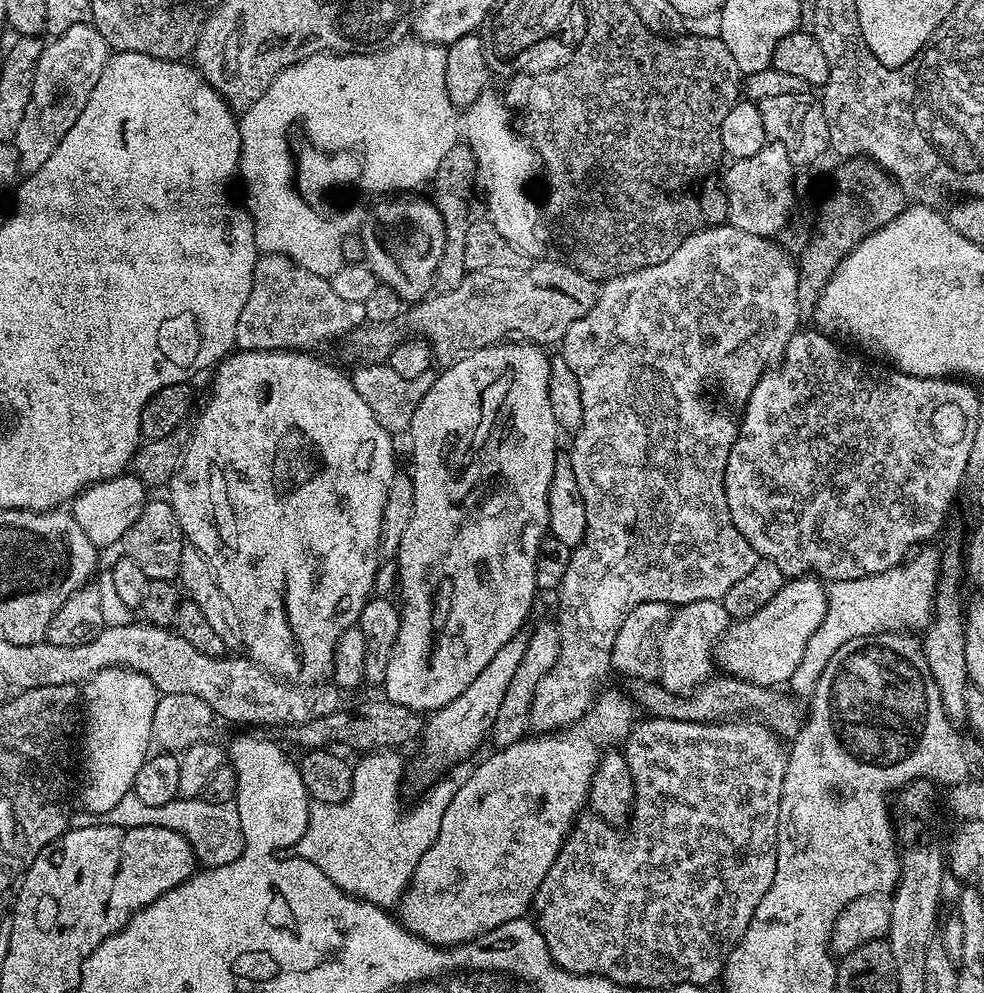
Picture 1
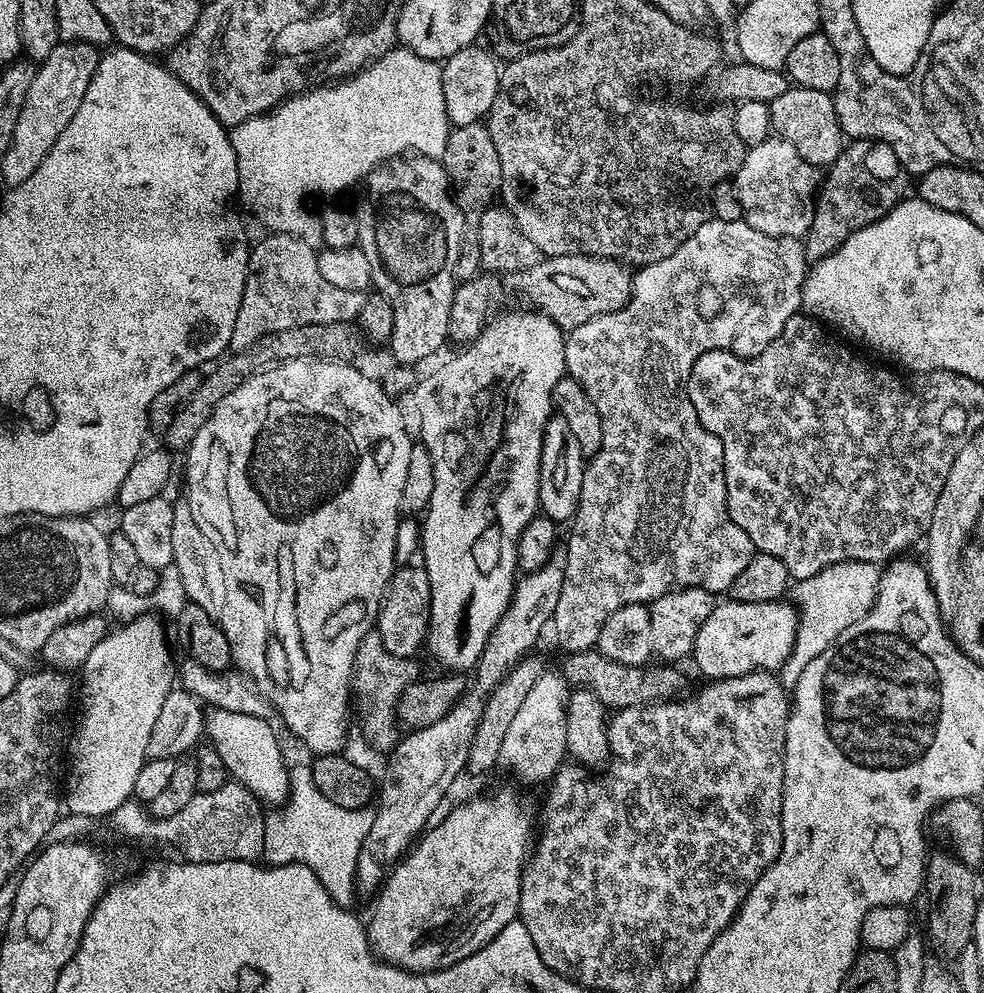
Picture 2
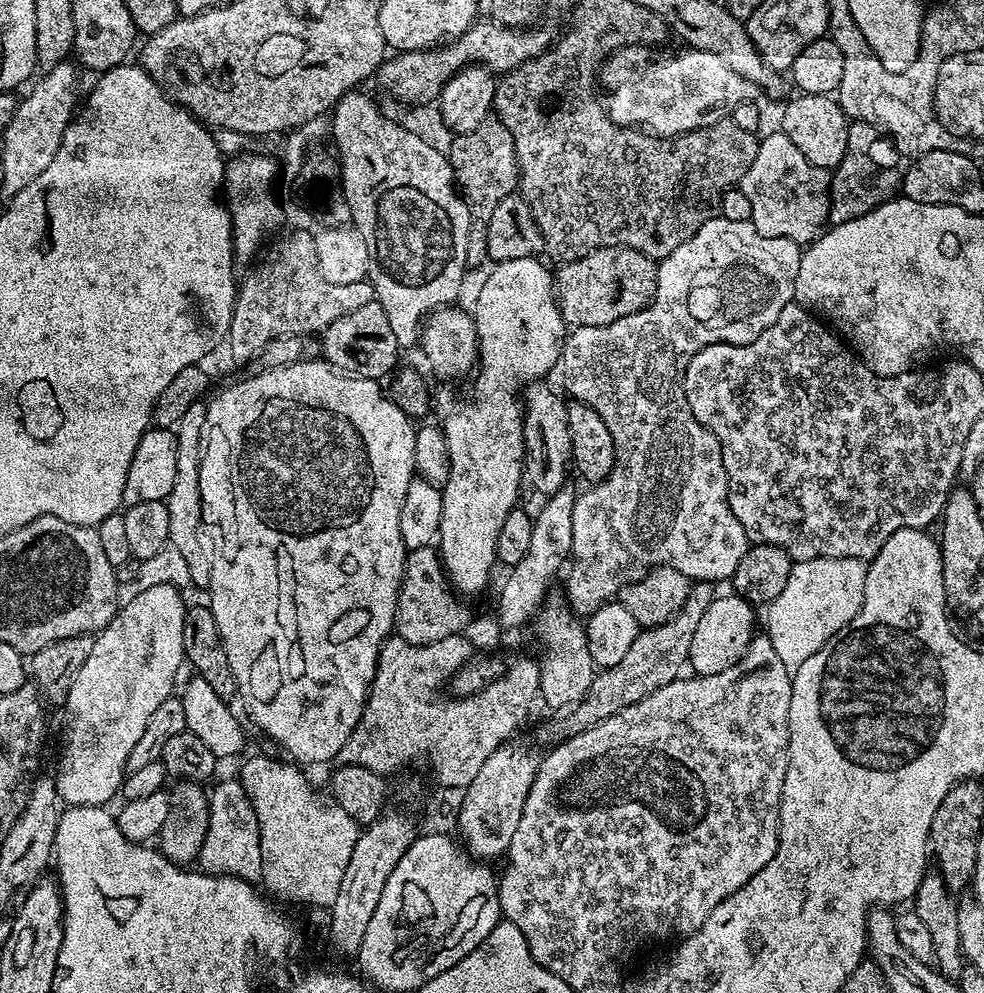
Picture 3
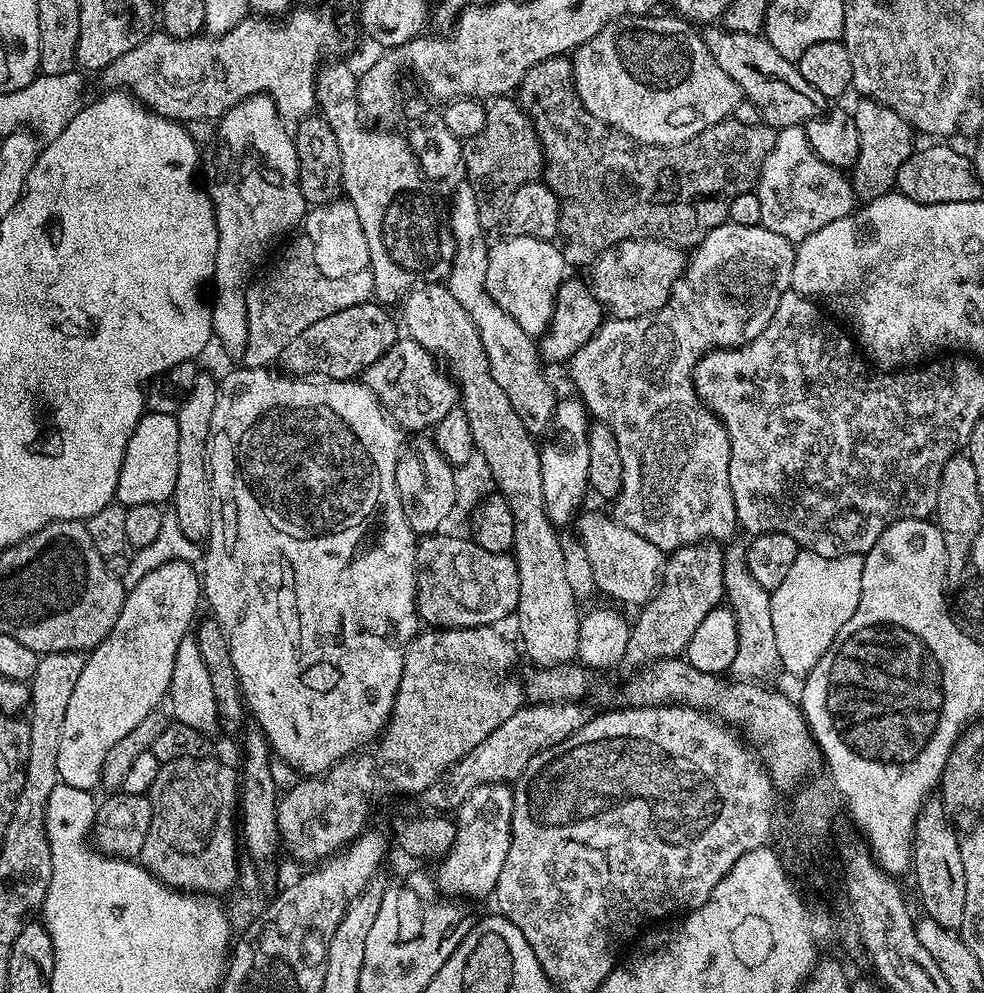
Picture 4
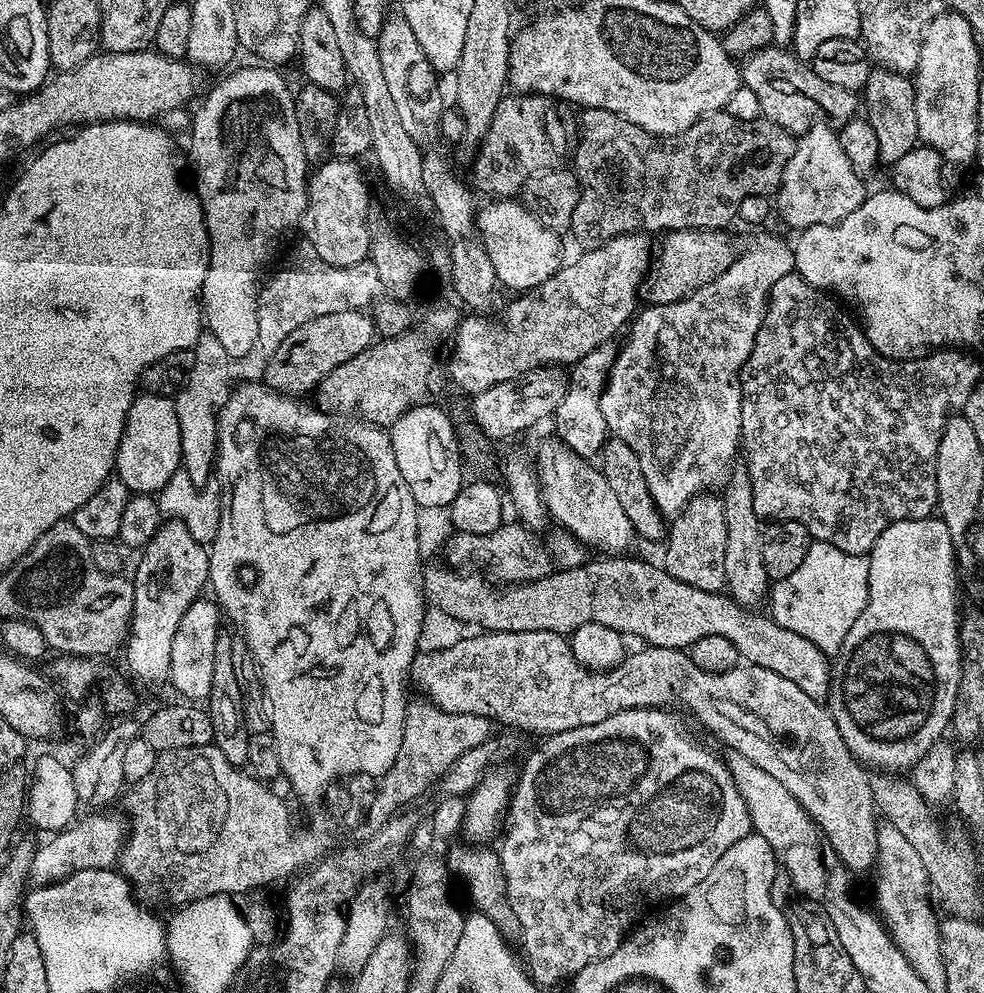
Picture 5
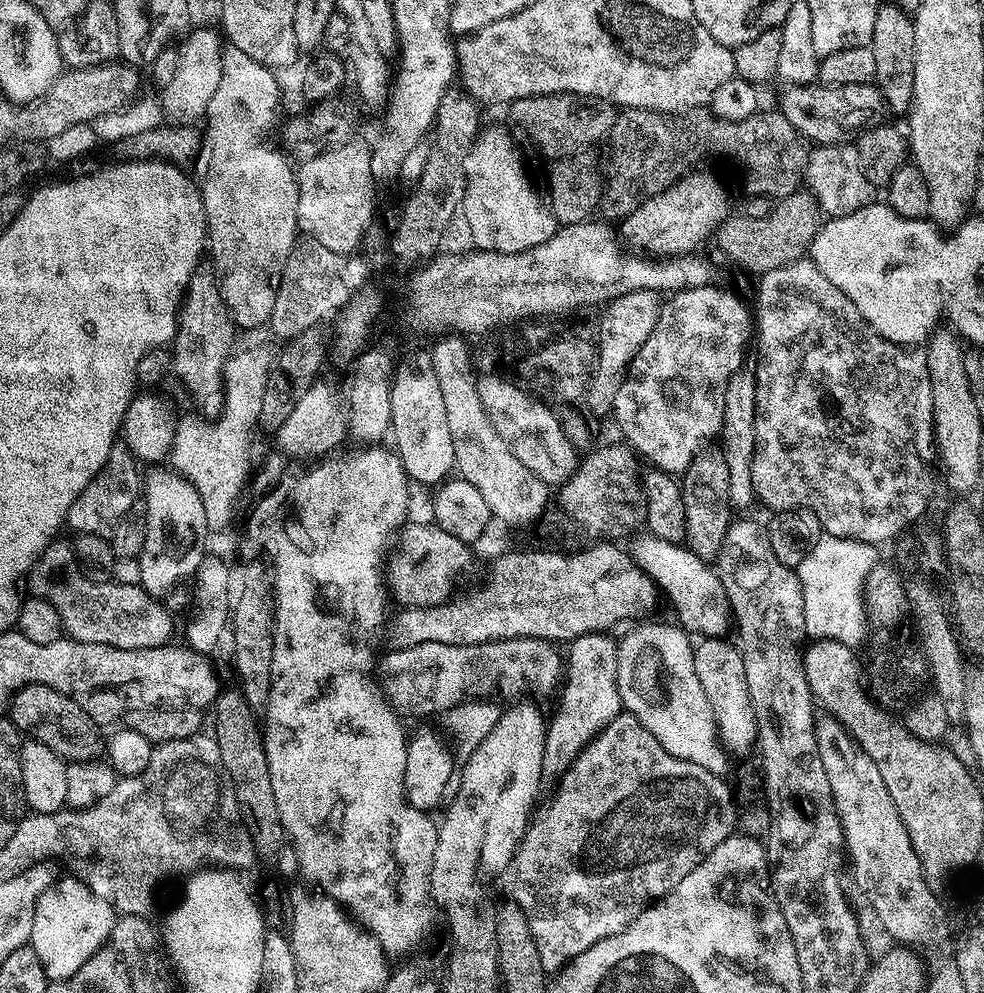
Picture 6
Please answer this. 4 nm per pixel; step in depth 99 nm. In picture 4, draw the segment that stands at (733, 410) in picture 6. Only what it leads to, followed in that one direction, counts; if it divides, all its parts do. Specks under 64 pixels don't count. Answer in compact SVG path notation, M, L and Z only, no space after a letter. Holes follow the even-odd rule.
M729 543L724 554L724 595L738 626L738 654L734 654L730 672L733 677L760 682L765 679L763 676L772 676L781 671L774 622L770 619L772 593L766 591L760 585L759 578L750 571L745 545L736 543Z

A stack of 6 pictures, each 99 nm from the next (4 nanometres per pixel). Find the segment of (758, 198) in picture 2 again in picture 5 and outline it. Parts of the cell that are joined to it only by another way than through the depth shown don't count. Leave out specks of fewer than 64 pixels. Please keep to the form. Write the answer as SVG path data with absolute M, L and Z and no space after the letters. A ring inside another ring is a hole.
M813 124L797 139L796 149L786 162L780 189L774 193L774 208L795 230L819 224L837 224L862 206L866 189L865 177L850 166L839 135L827 124Z

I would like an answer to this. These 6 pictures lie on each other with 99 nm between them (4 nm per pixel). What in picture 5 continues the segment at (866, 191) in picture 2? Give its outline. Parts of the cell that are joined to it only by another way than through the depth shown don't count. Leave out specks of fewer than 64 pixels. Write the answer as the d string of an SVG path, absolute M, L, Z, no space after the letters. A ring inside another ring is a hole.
M873 67L868 74L868 81L862 89L862 108L866 113L868 125L878 137L880 164L890 166L902 158L911 148L917 147L918 110L916 109L916 86L907 75L894 72L890 68Z

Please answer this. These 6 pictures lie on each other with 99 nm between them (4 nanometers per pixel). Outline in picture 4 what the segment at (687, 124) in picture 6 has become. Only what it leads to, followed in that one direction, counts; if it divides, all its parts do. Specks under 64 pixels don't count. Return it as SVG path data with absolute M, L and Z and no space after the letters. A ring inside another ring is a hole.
M567 55L552 56L549 60L543 60L538 66L531 68L524 81L520 83L518 103L528 113L534 130L540 139L540 150L544 154L543 183L547 184L550 191L560 200L559 235L562 240L564 236L562 251L565 265L568 266L572 266L572 264L591 265L605 250L613 248L615 244L623 240L667 240L669 244L677 246L695 246L699 244L706 238L706 234L710 234L710 230L714 230L719 224L728 220L730 202L734 202L734 198L738 198L738 194L751 192L755 189L756 179L760 177L760 171L762 170L762 162L766 162L766 154L770 154L770 150L774 150L774 142L776 141L777 129L770 128L763 122L747 124L729 118L702 130L702 134L698 134L681 144L666 146L665 148L659 148L653 144L639 144L638 141L631 140L629 136L624 136L609 124L603 124L598 118L594 118L594 114L585 110L576 93L576 84L572 80L572 62Z

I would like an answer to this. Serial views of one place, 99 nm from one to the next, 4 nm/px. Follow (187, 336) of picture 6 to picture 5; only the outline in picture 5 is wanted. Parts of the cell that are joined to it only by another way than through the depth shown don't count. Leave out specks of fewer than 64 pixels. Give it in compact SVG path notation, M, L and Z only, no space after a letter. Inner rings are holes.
M211 334L201 335L194 349L194 370L190 370L188 383L176 393L174 401L177 408L178 425L181 430L182 468L189 475L194 486L204 486L208 479L213 479L216 463L216 446L218 444L218 426L220 411L228 400L234 387L232 367L234 361L226 354L222 342Z

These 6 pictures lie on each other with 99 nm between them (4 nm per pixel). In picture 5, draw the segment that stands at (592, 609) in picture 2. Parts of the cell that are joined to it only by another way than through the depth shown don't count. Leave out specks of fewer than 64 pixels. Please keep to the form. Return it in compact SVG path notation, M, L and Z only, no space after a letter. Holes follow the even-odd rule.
M764 236L741 256L739 253L732 265L706 286L673 304L645 307L645 312L643 309L631 321L628 341L619 345L616 361L608 371L608 385L602 394L602 418L606 418L609 433L638 454L656 510L665 517L675 517L695 496L728 483L734 467L732 459L738 456L742 444L740 367L754 350L774 282L793 272L795 267L793 245L776 236Z

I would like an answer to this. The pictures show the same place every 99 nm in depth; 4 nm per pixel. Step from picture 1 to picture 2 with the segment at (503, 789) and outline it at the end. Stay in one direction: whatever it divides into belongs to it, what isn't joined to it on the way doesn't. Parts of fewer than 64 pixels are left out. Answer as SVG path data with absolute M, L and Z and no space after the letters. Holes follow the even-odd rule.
M476 796L465 804L449 807L446 818L442 822L431 825L416 841L414 847L389 871L385 881L378 889L375 897L376 909L372 912L372 921L366 924L368 943L371 944L373 953L385 964L392 964L396 968L405 968L407 972L433 972L439 968L448 968L452 964L462 962L470 954L474 954L486 942L493 940L510 921L517 919L520 910L520 887L522 874L528 866L534 847L534 812L526 805L520 804L516 796Z

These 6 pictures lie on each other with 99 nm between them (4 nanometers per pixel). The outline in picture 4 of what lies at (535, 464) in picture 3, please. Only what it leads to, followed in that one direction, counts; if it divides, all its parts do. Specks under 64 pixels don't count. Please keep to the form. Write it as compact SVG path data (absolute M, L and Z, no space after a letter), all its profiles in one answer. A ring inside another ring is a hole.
M461 182L452 188L452 200L448 204L448 217L454 234L454 258L452 269L446 281L447 288L459 305L474 322L481 336L482 346L485 347L486 358L489 359L490 372L494 381L502 386L513 407L514 414L525 423L526 430L531 436L540 438L552 427L552 415L558 403L558 395L552 389L550 381L544 377L545 365L538 351L538 344L533 337L528 336L494 298L486 288L486 266L488 265L488 250L490 240L487 240L486 230L482 226L482 218L478 218L478 202L476 191L471 184Z

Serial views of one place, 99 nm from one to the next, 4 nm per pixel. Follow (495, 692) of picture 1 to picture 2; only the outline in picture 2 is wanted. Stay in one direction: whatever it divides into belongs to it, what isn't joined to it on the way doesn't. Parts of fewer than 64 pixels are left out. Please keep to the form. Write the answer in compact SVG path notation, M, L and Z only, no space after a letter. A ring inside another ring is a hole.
M557 546L552 556L542 566L542 570L521 575L516 581L516 588L512 592L512 601L502 614L498 626L488 639L488 645L482 650L478 658L473 678L467 685L466 691L458 703L446 714L446 718L438 718L434 726L417 728L401 735L394 747L387 753L388 765L384 768L384 781L378 784L378 799L374 804L374 815L370 834L362 842L362 850L358 850L358 862L356 863L356 886L361 893L375 893L384 883L390 869L415 845L422 833L429 827L430 814L449 795L452 783L460 776L460 771L468 768L468 756L472 752L472 739L476 737L476 731L480 725L480 719L484 713L484 705L492 691L495 690L508 676L508 673L529 655L528 652L536 644L536 639L543 634L544 628L549 627L554 610L558 606L558 597L562 595L562 582L564 581L564 567L566 566L566 552L563 547Z

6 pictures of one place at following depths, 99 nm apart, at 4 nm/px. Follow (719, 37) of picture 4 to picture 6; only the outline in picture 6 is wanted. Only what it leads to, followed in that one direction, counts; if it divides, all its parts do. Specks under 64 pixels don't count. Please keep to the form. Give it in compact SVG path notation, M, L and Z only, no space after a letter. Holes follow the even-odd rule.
M875 83L859 84L858 86L834 86L833 84L788 84L780 96L778 110L797 128L805 141L816 146L826 144L842 144L853 137L881 123L885 115L886 105L879 88Z

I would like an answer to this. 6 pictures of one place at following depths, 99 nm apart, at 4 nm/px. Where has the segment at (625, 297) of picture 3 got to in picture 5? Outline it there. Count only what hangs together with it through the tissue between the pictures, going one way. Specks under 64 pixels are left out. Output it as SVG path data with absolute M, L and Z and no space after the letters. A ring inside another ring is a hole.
M684 228L680 232L670 232L663 237L664 245L654 256L646 277L649 305L673 304L696 289L706 286L732 265L734 251L728 245L729 233L714 228Z

